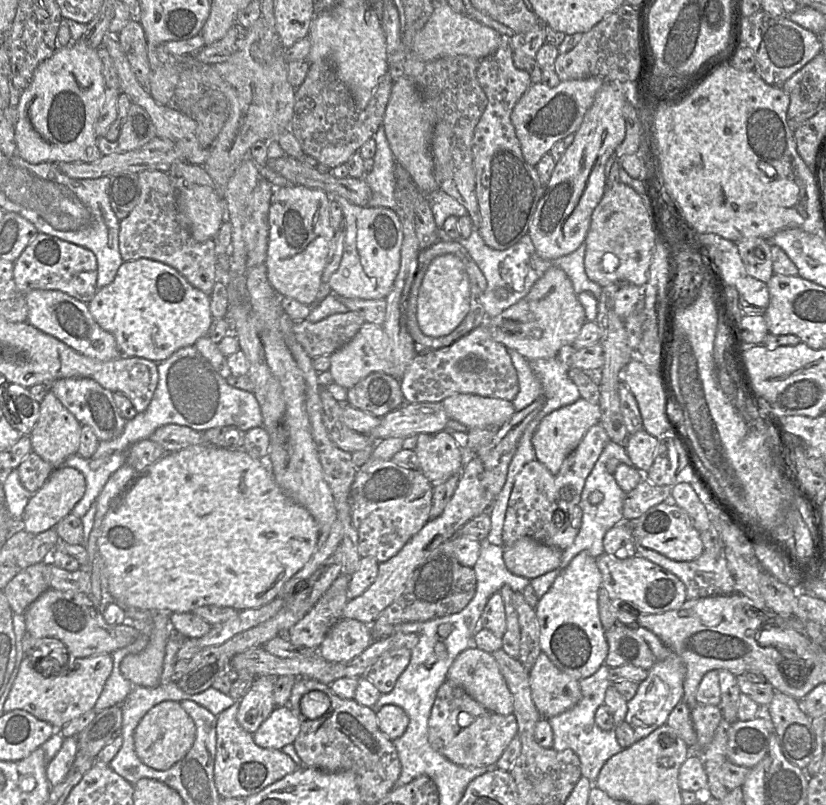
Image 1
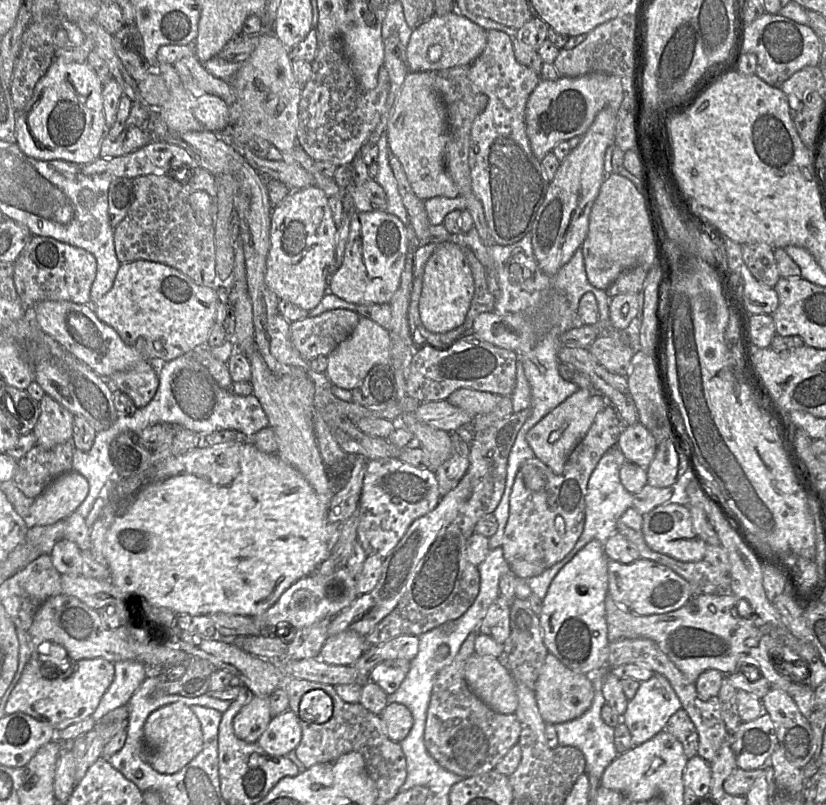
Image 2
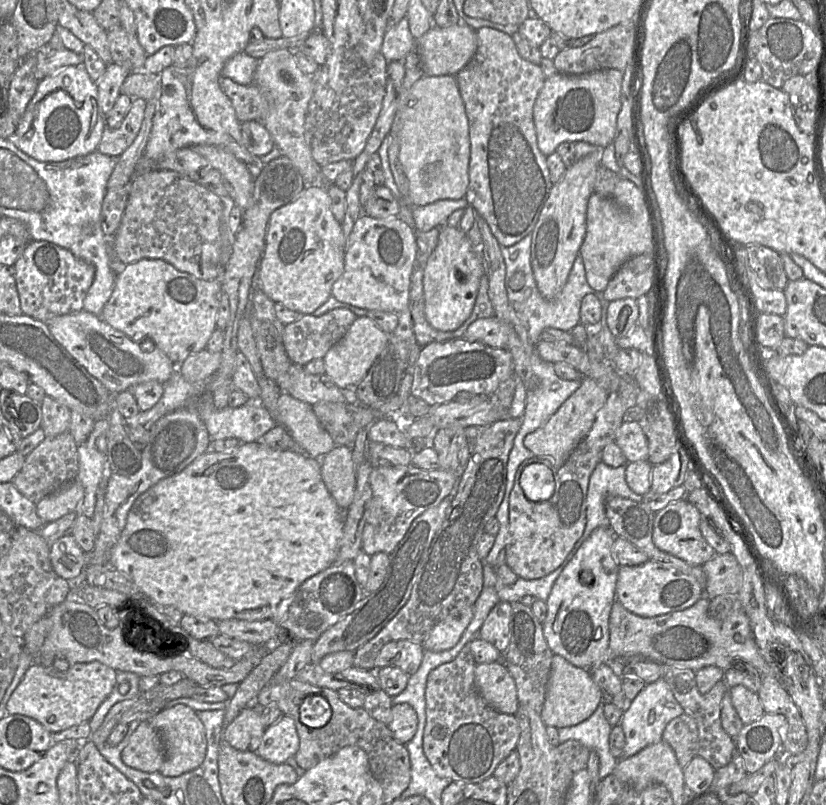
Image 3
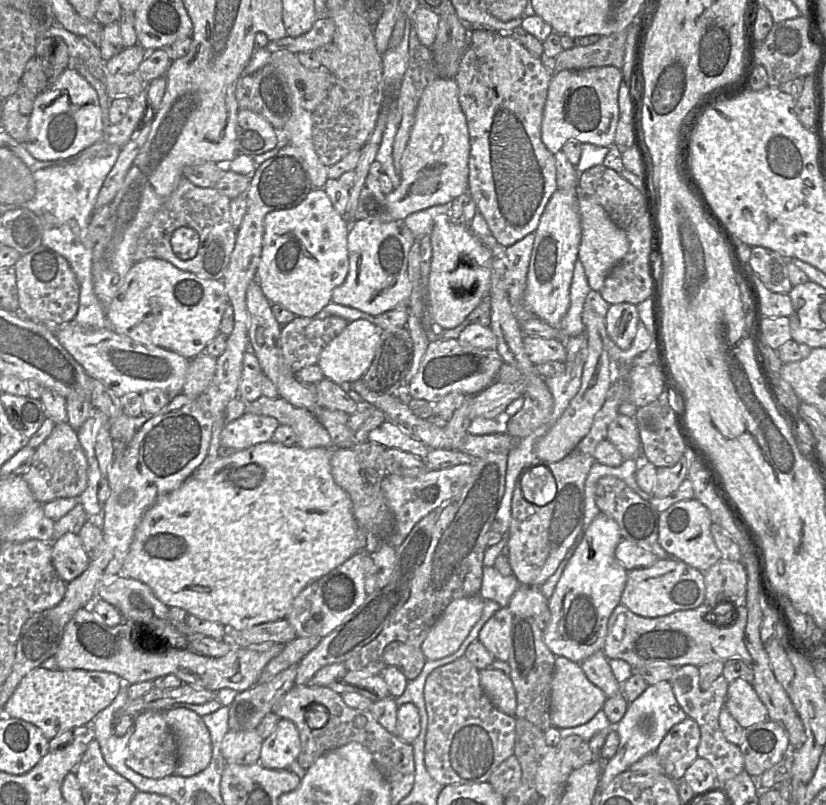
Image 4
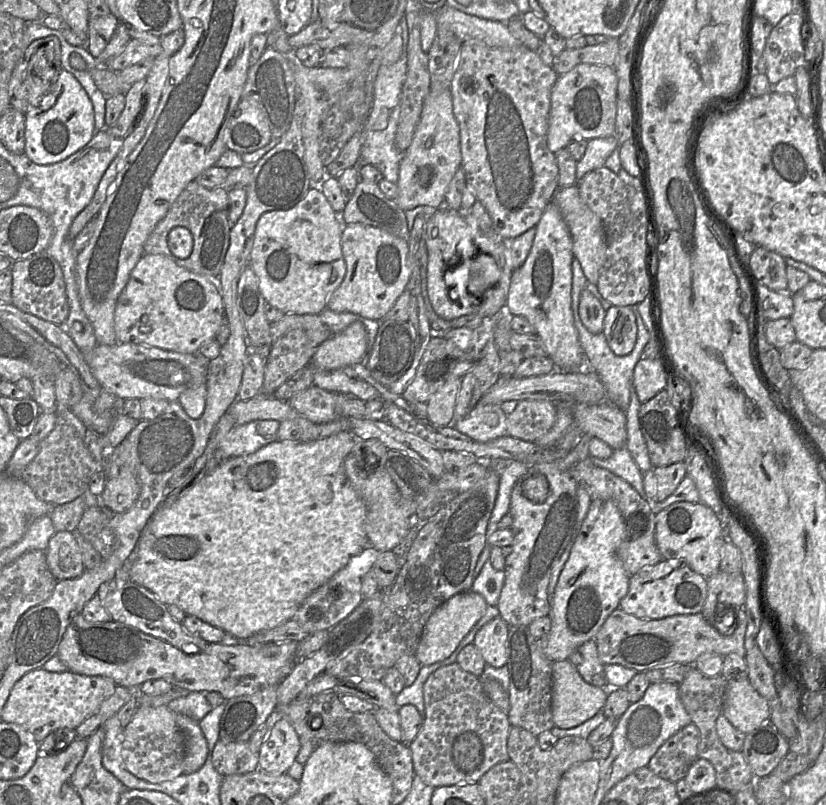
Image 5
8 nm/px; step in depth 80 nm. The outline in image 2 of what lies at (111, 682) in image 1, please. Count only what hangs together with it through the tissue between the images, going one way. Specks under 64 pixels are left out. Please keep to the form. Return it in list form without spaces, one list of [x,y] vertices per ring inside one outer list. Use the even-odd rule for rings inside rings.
[[[125,660],[113,664],[114,679],[91,715],[95,722],[109,711],[126,705],[147,677],[147,667],[138,661]]]

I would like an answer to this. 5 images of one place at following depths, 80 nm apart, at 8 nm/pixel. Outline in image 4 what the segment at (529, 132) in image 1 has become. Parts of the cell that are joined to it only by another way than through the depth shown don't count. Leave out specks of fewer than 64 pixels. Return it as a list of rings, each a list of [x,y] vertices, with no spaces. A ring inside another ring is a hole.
[[[593,67],[553,73],[541,124],[541,139],[546,148],[555,154],[569,139],[601,147],[614,145],[619,120],[618,94],[622,80],[623,73],[616,67]]]

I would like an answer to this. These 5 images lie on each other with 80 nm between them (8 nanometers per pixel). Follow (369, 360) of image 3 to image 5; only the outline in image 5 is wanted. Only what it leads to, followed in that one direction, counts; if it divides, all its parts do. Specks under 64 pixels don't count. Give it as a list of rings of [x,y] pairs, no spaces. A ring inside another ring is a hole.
[[[356,321],[323,342],[312,358],[312,366],[321,370],[337,370],[361,364],[368,354],[368,337],[364,323]]]

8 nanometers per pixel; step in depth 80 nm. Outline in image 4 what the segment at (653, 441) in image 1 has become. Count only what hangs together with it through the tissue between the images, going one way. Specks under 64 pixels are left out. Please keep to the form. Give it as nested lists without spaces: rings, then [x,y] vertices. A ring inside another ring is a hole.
[[[619,414],[609,425],[606,439],[618,449],[624,459],[639,459],[641,456],[641,441],[635,417]]]

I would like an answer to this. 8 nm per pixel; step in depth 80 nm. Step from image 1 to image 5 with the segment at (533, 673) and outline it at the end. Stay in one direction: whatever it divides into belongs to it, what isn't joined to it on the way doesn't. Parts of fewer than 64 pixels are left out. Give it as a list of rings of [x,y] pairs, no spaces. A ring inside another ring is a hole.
[[[569,660],[556,661],[552,673],[552,717],[560,729],[575,728],[600,712],[607,700],[608,688],[600,688],[583,680]]]

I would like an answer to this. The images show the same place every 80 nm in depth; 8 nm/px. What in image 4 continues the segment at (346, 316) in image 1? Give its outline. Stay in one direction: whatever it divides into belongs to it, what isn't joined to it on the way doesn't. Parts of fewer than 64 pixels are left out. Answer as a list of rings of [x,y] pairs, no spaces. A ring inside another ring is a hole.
[[[337,316],[325,319],[296,317],[291,323],[283,325],[280,335],[280,349],[285,365],[296,374],[302,368],[317,364],[323,349],[347,327],[348,321]]]

